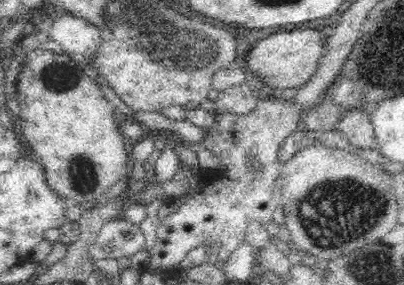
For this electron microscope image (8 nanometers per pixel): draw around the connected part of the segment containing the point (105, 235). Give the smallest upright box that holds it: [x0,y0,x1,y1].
[88,218,145,261]

